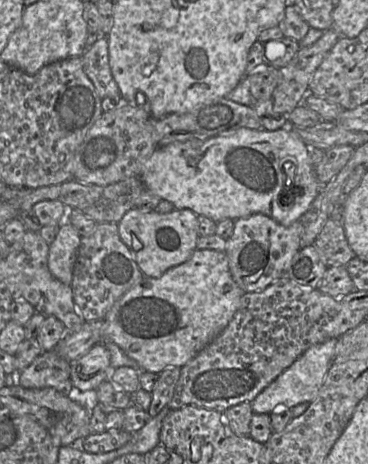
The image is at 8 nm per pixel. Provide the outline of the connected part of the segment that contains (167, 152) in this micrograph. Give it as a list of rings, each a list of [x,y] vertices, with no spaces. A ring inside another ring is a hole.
[[[288,125],[281,129],[275,131],[268,131],[262,128],[257,130],[238,128],[235,130],[229,130],[223,132],[221,135],[212,136],[206,139],[189,138],[187,140],[174,141],[163,147],[158,147],[152,155],[146,160],[142,165],[141,172],[139,175],[145,189],[150,191],[152,194],[161,198],[161,200],[166,200],[171,202],[176,210],[190,209],[198,216],[205,216],[214,222],[218,223],[225,219],[231,219],[236,221],[241,218],[245,218],[252,214],[260,213],[266,215],[283,226],[289,226],[292,223],[300,220],[302,216],[308,211],[313,201],[316,199],[317,195],[321,190],[321,186],[317,180],[316,173],[313,167],[313,159],[310,155],[309,146],[300,138],[300,136],[295,132],[294,127]],[[286,161],[291,161],[295,164],[295,175],[292,180],[292,189],[287,188],[285,190],[285,178],[287,175],[284,172],[283,165]],[[299,189],[300,193],[293,195],[293,190]]]

